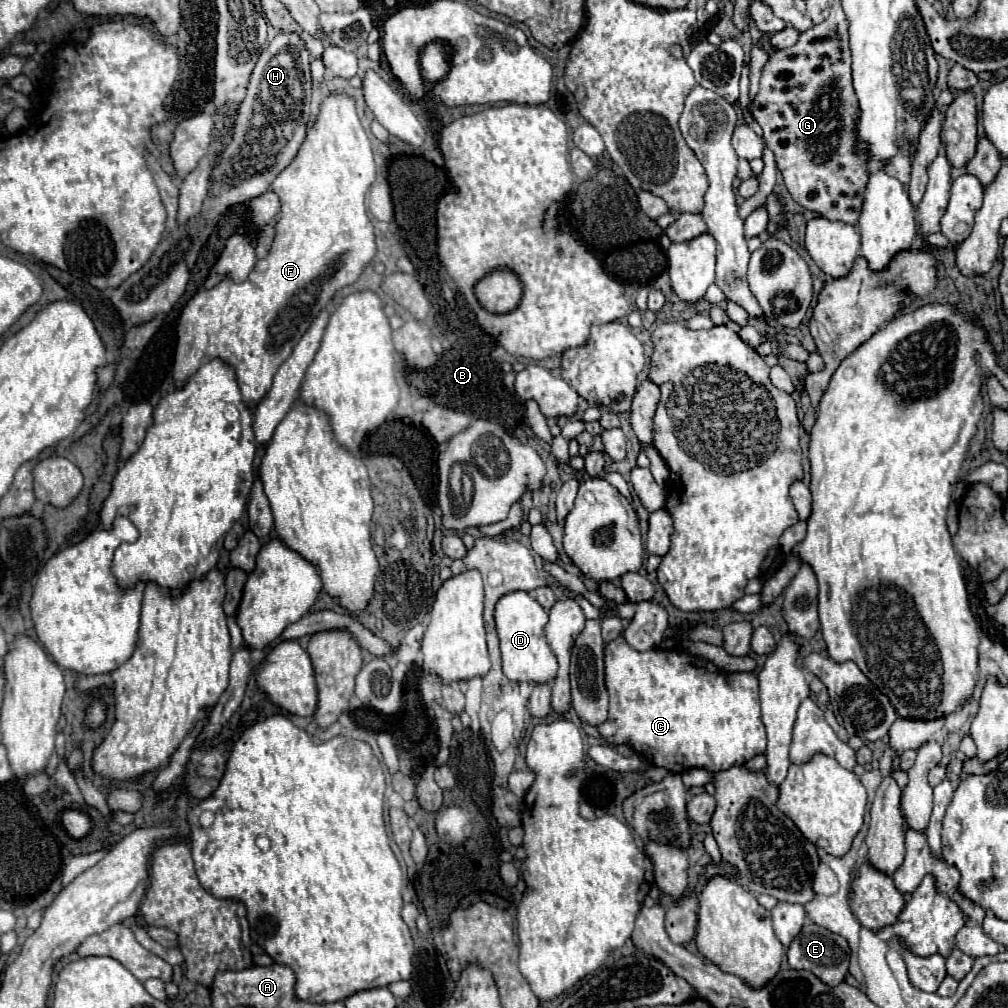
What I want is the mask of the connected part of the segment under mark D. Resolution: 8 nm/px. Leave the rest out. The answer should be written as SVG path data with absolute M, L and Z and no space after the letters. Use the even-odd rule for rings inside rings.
M514 592L498 600L494 620L500 638L504 676L514 682L530 682L530 684L552 682L558 672L558 662L556 654L552 652L544 636L544 626L548 624L546 610L528 592Z

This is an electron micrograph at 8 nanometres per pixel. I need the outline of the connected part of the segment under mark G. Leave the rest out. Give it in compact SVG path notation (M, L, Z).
M834 2L834 10L830 10L830 18L826 18L826 22L802 32L792 48L780 50L774 58L770 58L762 70L760 92L754 98L752 114L764 132L762 138L766 146L774 152L776 166L782 172L790 196L800 206L826 220L858 226L868 174L864 162L858 154L854 154L854 118L858 114L858 98L850 78L848 30L840 2Z

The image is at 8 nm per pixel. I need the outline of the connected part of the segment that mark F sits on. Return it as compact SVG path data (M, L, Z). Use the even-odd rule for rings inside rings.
M346 92L328 94L320 102L318 114L312 118L296 158L270 186L270 190L280 198L280 214L274 226L276 236L268 256L254 264L254 270L244 282L236 284L230 276L226 276L212 290L206 290L204 294L196 292L186 304L186 312L182 308L176 328L178 344L172 370L178 388L184 386L184 382L210 358L222 358L234 366L242 398L248 406L254 406L268 392L278 366L292 354L294 346L300 342L316 316L340 288L354 284L376 256L374 226L364 204L366 192L374 178L376 164L372 146L358 118L356 100Z

